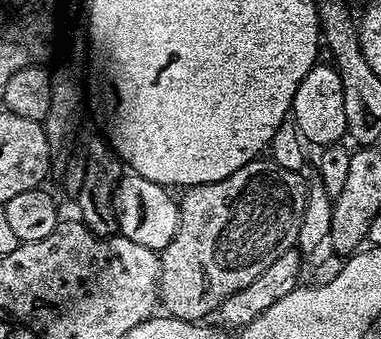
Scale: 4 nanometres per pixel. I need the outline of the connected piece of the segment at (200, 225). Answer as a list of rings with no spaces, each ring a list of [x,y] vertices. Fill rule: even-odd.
[[[257,159],[246,163],[241,169],[234,171],[234,175],[230,175],[226,179],[185,188],[183,190],[184,198],[181,196],[178,201],[180,206],[180,226],[176,232],[176,238],[159,254],[160,296],[158,301],[162,306],[163,312],[167,316],[178,318],[178,320],[186,320],[193,323],[203,322],[208,319],[206,317],[210,316],[211,313],[213,316],[219,310],[221,303],[226,299],[230,299],[230,295],[250,287],[250,283],[254,283],[254,279],[258,279],[258,275],[262,275],[262,271],[266,271],[266,267],[270,267],[270,263],[274,263],[274,259],[278,259],[286,250],[293,248],[298,239],[298,227],[302,227],[302,215],[306,211],[308,185],[302,178],[303,176],[300,173],[286,171],[282,167],[278,167],[276,162],[271,159]]]

